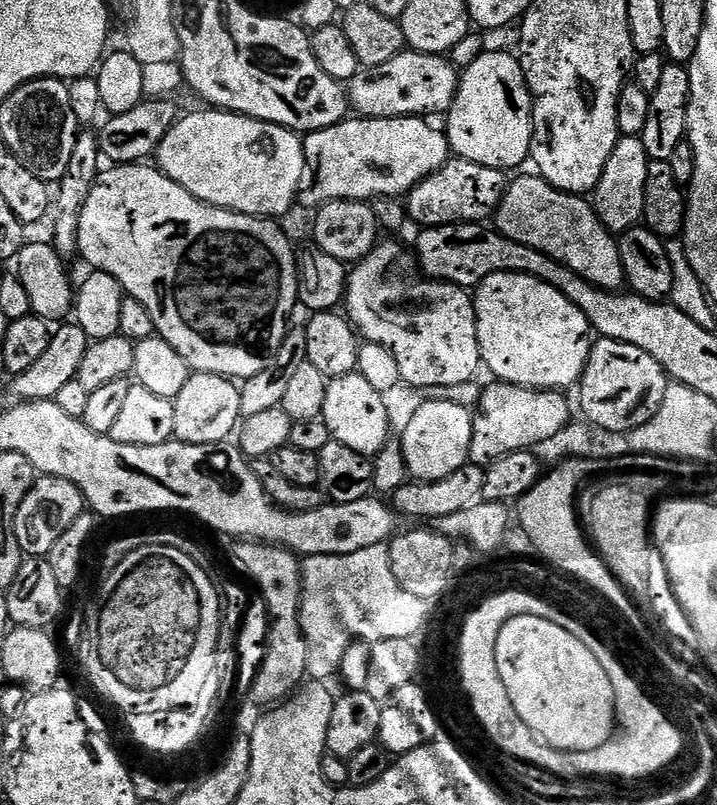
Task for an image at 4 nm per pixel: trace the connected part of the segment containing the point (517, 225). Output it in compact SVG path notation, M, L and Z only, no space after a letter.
M539 174L520 176L509 183L504 192L502 202L496 208L494 227L506 238L514 242L522 242L526 246L534 246L534 250L542 250L550 258L570 266L574 274L586 278L599 288L620 290L625 287L624 267L620 261L620 246L617 237L605 228L604 224L596 217L596 209L583 195L571 192L559 192L553 184L547 184L544 177Z

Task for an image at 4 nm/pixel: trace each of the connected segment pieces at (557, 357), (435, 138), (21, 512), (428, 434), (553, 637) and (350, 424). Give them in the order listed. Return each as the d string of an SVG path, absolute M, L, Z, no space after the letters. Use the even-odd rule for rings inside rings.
M499 272L475 289L480 358L497 381L541 390L575 389L586 370L594 333L586 314L536 276Z
M418 116L394 118L348 118L303 137L306 183L298 193L299 203L309 210L332 200L362 200L369 202L380 195L403 197L418 182L434 174L450 159L448 137L443 131L428 125L427 119Z
M41 475L22 498L14 518L14 534L25 557L44 558L52 553L58 538L79 516L85 515L84 495L70 482L57 476Z
M423 401L408 420L398 443L404 455L404 465L413 481L441 480L469 463L472 441L473 409L455 402Z
M537 616L510 618L499 630L500 633L496 639L498 674L502 678L502 686L506 686L506 694L510 694L510 702L514 702L514 710L518 710L518 718L522 718L522 722L526 722L526 726L530 726L535 739L544 741L545 744L558 749L559 752L581 752L582 750L598 750L598 746L602 746L602 742L606 742L612 737L616 727L614 686L610 686L610 679L606 678L606 670L602 670L598 658L594 658L594 654L590 654L590 650L586 646L582 646L582 642L578 642L578 638L574 638L574 634L570 634L570 630L562 630L562 626L554 626L554 622Z
M357 371L329 380L322 418L326 426L330 426L332 439L342 442L342 446L350 446L350 450L358 450L358 454L375 458L390 443L388 431L392 428L392 420L384 400L387 400L385 393L374 390Z

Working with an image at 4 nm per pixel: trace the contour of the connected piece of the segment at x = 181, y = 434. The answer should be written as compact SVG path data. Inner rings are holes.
M193 371L172 405L175 439L184 444L223 444L242 420L239 387L229 377L209 372Z

